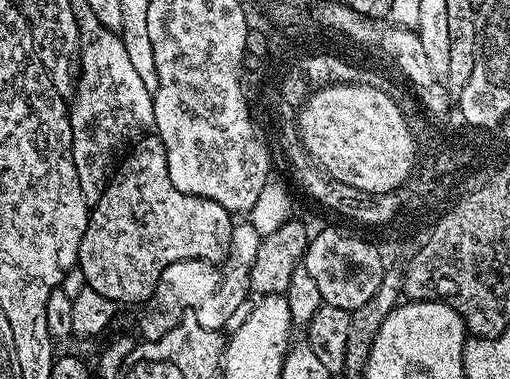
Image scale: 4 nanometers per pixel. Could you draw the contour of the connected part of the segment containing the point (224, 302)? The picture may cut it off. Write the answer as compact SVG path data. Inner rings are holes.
M236 223L231 230L230 262L216 266L206 260L182 260L173 262L173 266L165 266L161 278L157 278L153 294L142 305L138 335L143 340L161 338L178 324L184 323L183 312L188 312L191 315L188 317L203 328L226 329L226 324L236 319L235 311L249 297L249 270L253 270L253 262L257 259L260 239L251 223Z

